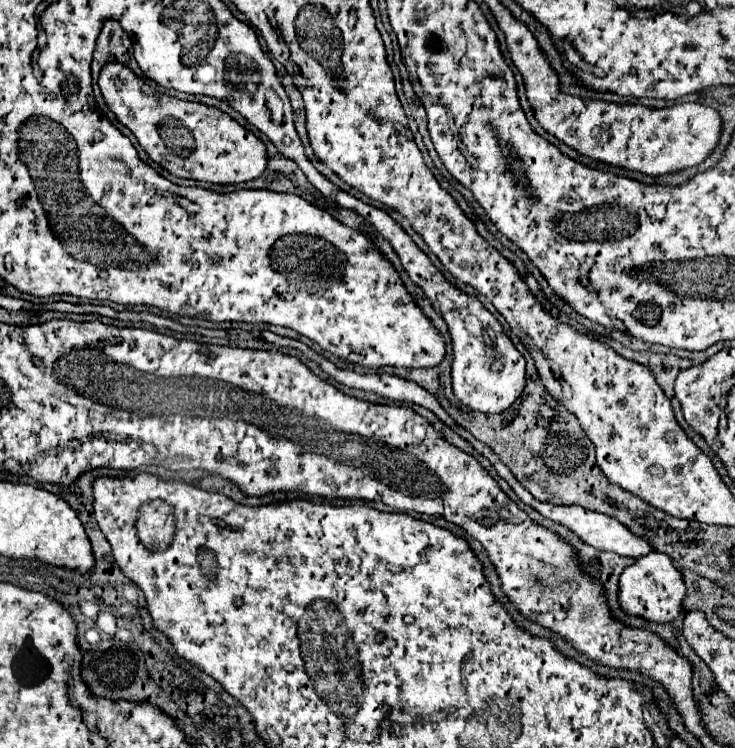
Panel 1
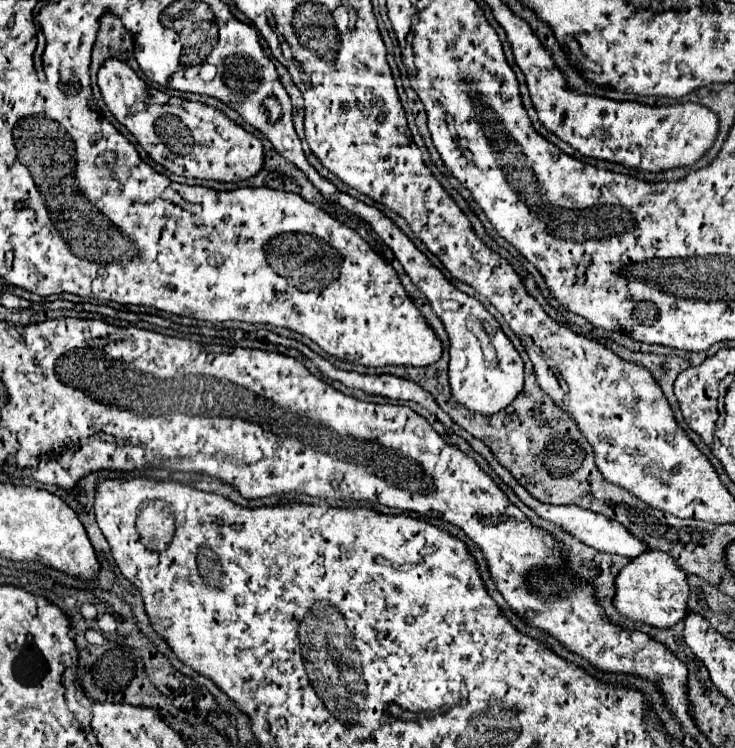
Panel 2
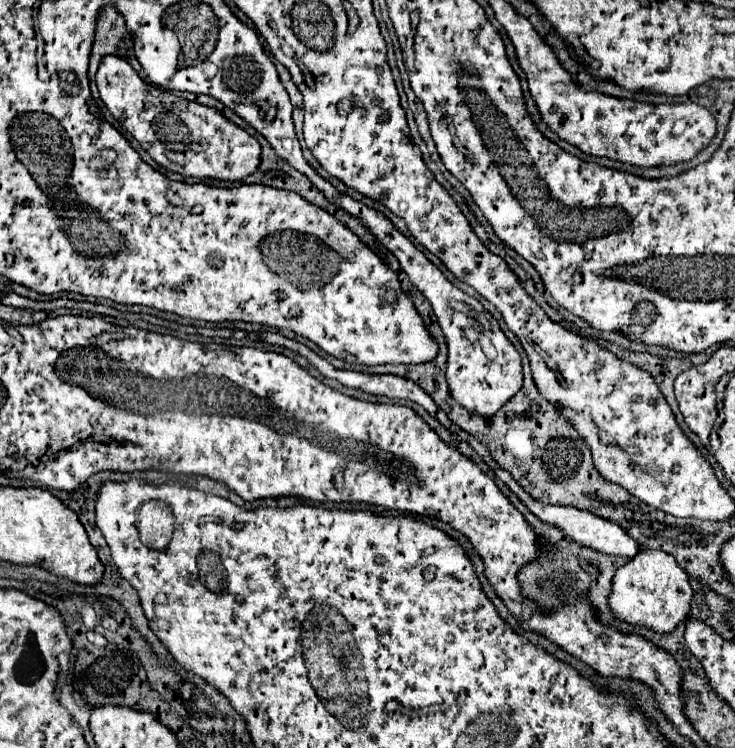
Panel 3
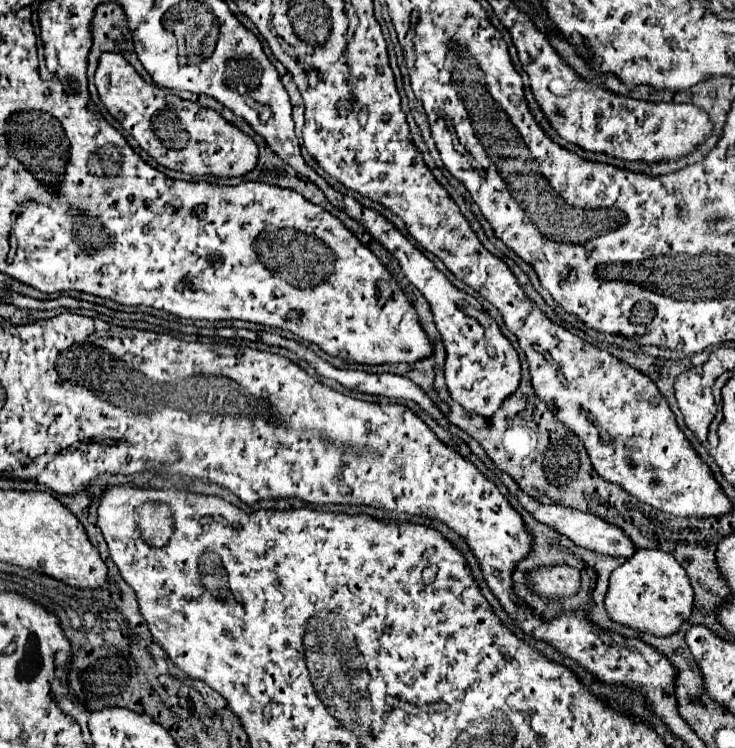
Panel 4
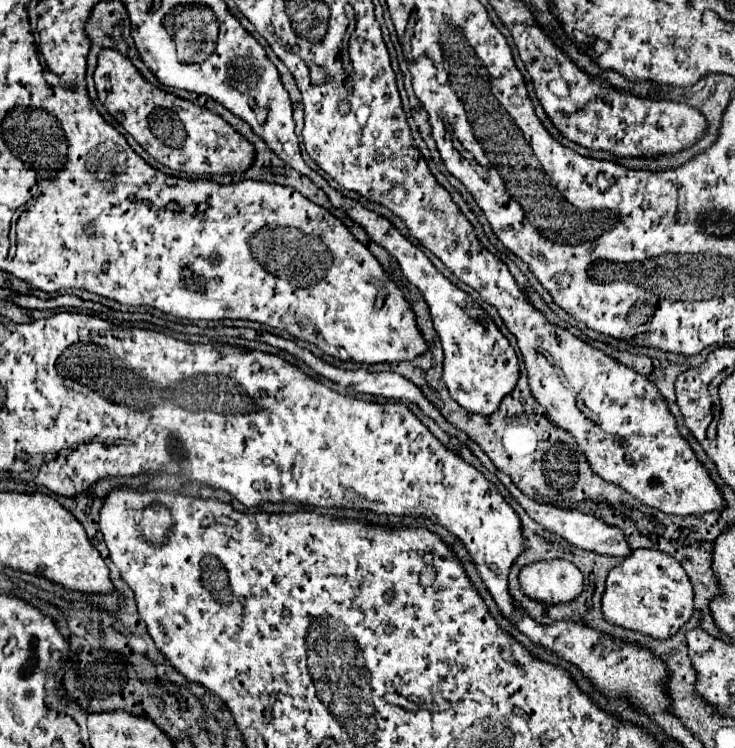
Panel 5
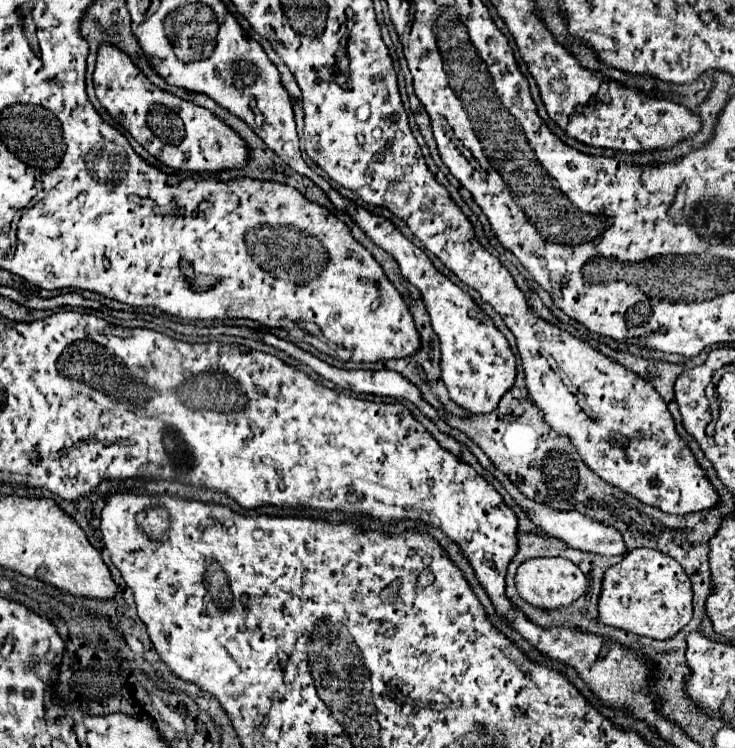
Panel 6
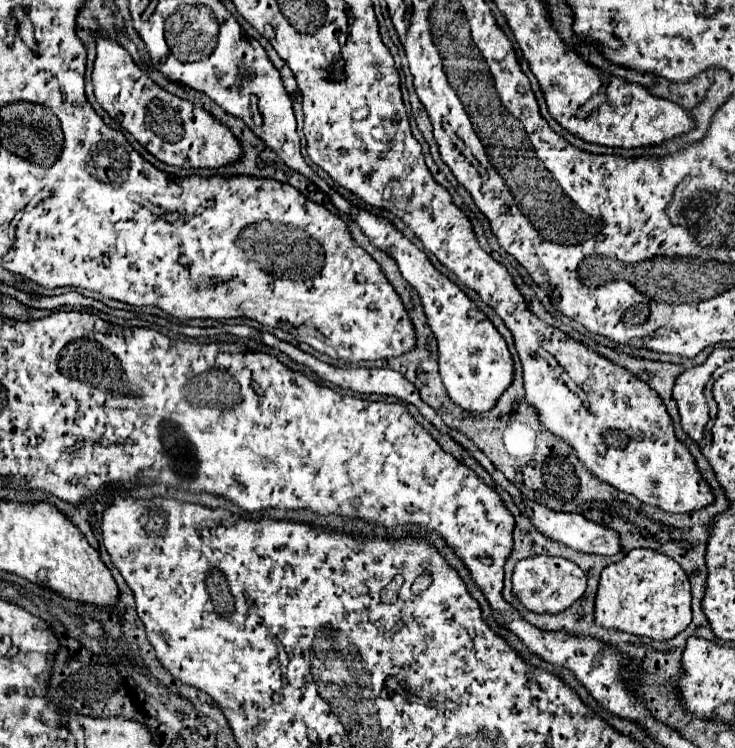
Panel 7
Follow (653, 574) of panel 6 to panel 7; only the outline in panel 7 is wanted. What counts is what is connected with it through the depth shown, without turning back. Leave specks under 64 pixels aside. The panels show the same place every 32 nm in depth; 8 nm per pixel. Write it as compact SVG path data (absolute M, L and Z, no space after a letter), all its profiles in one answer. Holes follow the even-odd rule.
M636 548L630 550L620 562L614 562L600 572L594 622L604 628L616 628L620 632L652 640L670 640L690 624L690 600L688 576L672 558L656 550Z

